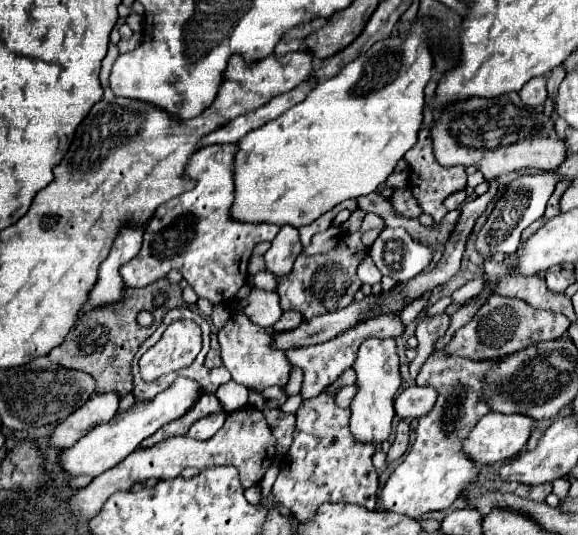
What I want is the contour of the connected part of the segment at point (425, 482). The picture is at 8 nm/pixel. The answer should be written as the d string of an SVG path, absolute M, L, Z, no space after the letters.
M434 353L428 357L428 361L422 365L422 369L416 377L416 385L436 387L436 391L440 393L438 403L434 405L430 415L420 419L418 429L416 429L416 441L412 443L406 459L396 467L396 471L390 475L390 479L382 487L382 491L378 495L382 511L400 513L410 519L422 519L428 511L440 511L440 509L450 507L462 495L464 487L476 479L478 471L476 471L474 463L468 461L466 455L462 455L462 439L466 439L466 435L478 423L478 419L482 419L486 413L490 413L490 407L480 399L480 395L482 395L482 387L484 387L484 383L482 383L484 375L492 365L494 365L494 361L470 363L468 359L458 359L458 357L450 357L450 355L442 355L442 353Z

